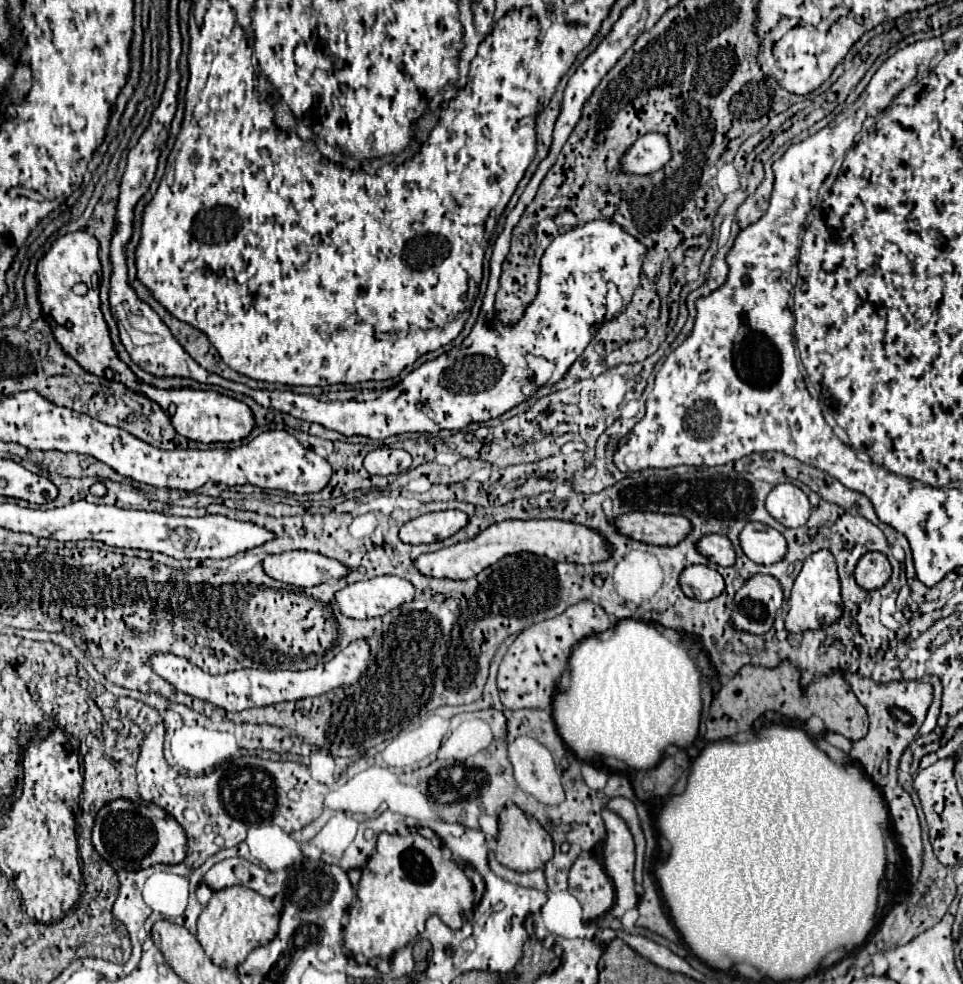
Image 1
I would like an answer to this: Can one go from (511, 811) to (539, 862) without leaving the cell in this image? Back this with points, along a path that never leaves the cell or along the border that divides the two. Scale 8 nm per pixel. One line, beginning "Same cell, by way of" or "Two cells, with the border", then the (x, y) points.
Same cell, by way of (527, 836)

